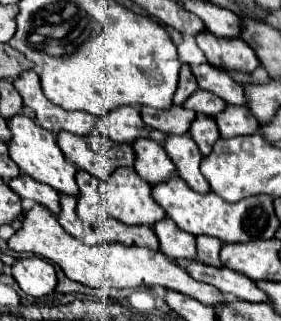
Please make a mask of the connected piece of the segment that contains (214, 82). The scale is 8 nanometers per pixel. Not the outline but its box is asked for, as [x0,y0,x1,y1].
[191,63,247,105]

